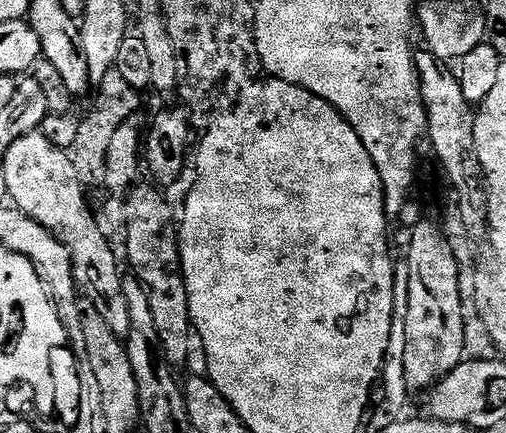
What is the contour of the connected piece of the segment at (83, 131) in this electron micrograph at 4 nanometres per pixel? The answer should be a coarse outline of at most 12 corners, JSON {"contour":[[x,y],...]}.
{"contour":[[113,68],[97,109],[79,122],[67,160],[81,184],[107,176],[110,141],[141,94]]}

